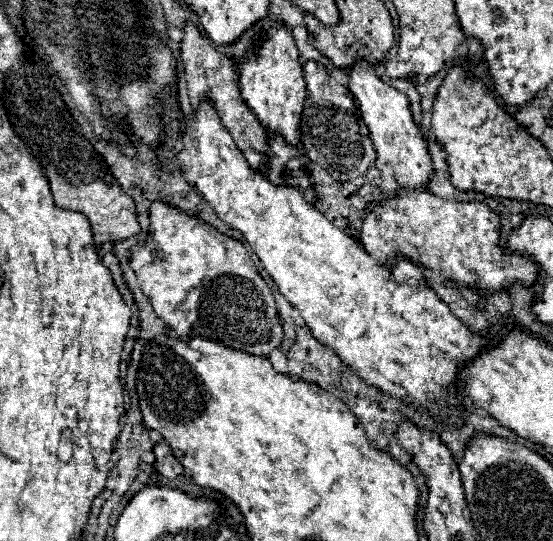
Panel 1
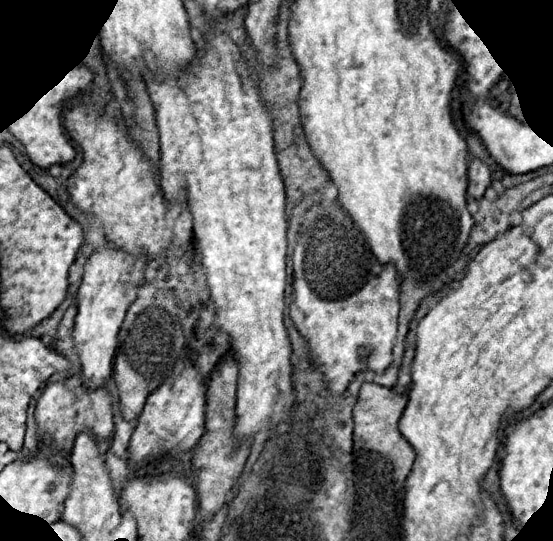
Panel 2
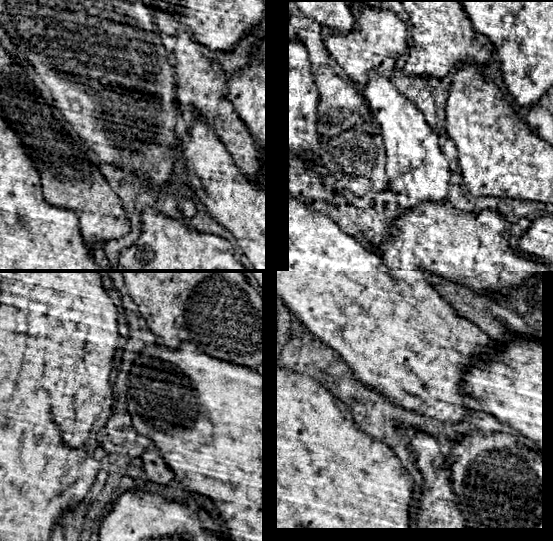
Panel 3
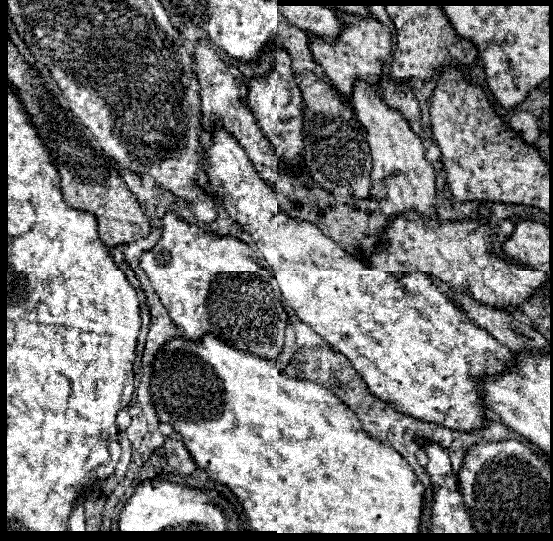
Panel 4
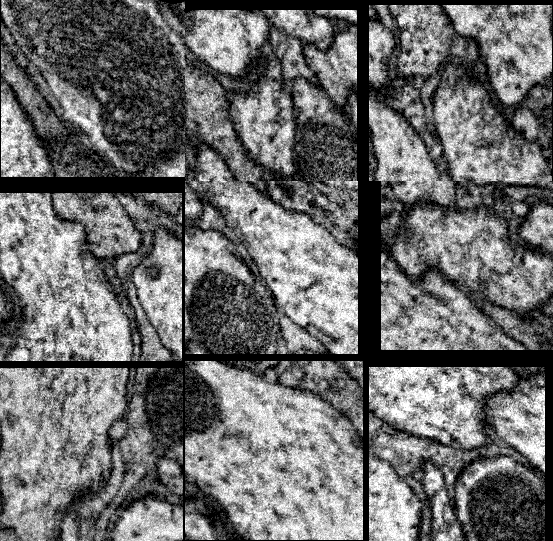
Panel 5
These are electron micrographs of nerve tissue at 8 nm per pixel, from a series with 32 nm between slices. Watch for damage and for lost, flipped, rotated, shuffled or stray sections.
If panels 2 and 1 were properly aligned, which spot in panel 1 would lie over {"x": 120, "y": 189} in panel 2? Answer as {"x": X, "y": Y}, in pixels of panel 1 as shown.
{"x": 451, "y": 244}

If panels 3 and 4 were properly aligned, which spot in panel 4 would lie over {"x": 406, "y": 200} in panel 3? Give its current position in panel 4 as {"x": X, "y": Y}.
{"x": 390, "y": 204}

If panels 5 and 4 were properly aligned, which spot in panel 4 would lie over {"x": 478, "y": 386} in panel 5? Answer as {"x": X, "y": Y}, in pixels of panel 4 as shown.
{"x": 484, "y": 373}

